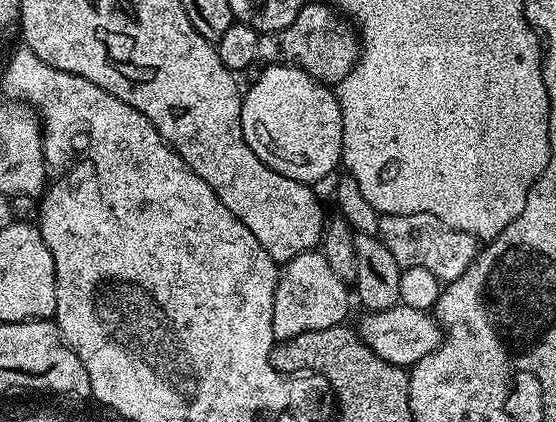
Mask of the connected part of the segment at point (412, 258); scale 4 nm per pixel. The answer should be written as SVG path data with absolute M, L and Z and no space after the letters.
M432 214L379 215L377 237L384 242L384 246L388 246L392 258L396 258L401 268L424 266L424 270L432 270L432 274L436 274L436 278L443 282L460 278L464 270L472 266L480 251L478 237L448 227Z

